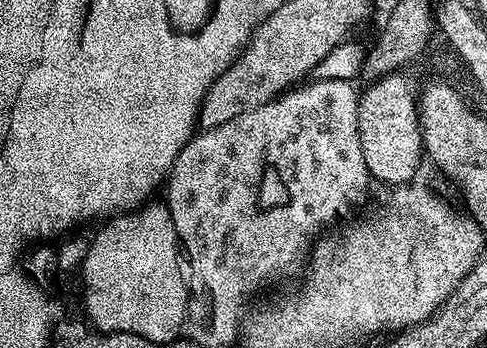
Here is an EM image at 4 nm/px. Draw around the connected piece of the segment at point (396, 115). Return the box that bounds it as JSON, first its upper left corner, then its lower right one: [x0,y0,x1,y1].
[358,72,424,188]

